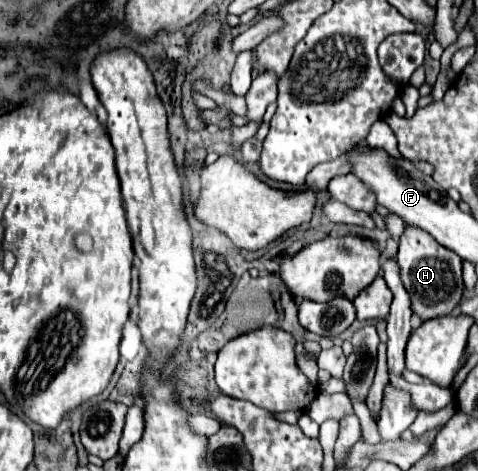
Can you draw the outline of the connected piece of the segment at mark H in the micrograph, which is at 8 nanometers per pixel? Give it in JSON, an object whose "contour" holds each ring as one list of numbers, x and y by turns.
{"contour":[[406,227,398,239,398,265,402,267,402,283,412,299,412,311,424,321,450,313,462,297,462,259,454,251,442,247,432,235,416,227]]}

